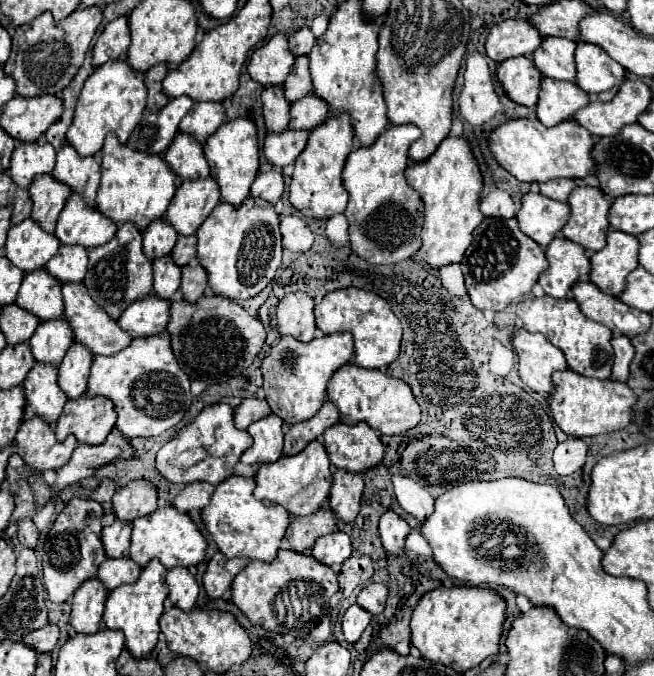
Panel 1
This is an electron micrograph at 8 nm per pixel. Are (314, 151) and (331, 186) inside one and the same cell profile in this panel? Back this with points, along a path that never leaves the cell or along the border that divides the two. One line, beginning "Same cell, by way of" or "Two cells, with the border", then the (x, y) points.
Same cell, by way of (312, 173)

